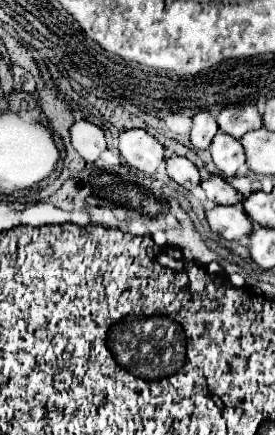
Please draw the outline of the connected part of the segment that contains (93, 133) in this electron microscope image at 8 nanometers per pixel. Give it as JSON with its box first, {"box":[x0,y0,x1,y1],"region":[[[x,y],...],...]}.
{"box":[70,120,106,162],"region":[[[76,120],[70,126],[70,142],[86,162],[94,162],[106,150],[104,132],[88,120]]]}

